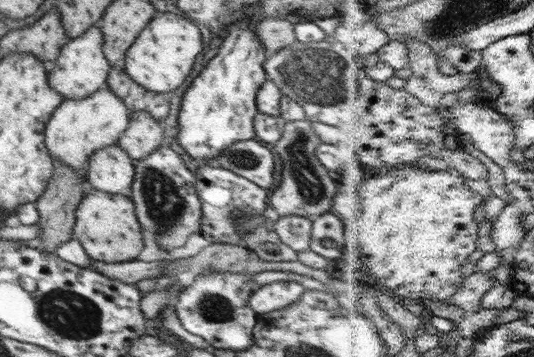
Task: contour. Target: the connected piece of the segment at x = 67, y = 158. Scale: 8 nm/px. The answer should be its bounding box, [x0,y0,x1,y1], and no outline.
[46,86,130,176]

